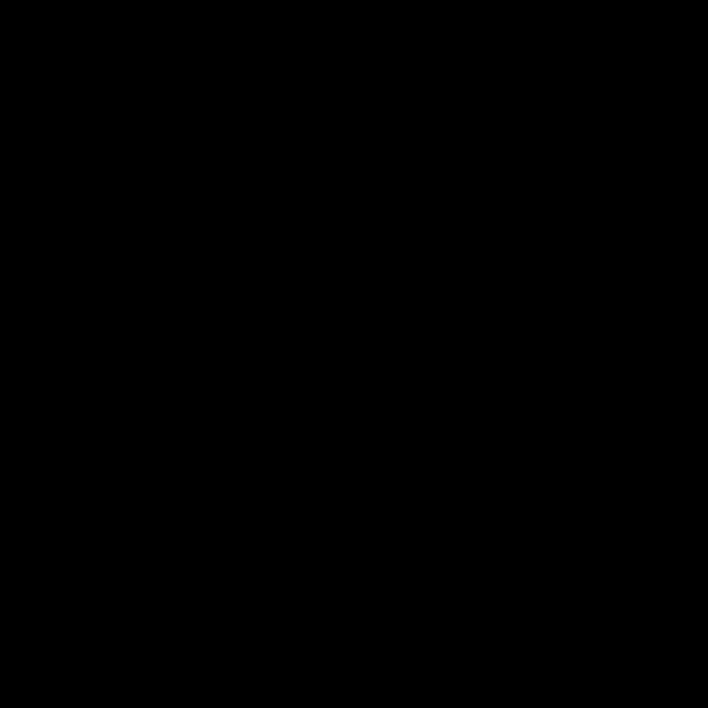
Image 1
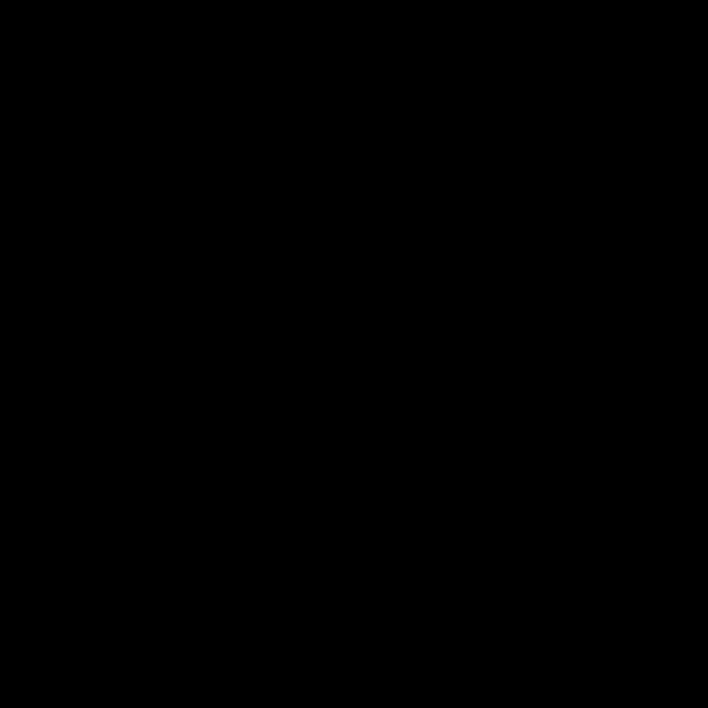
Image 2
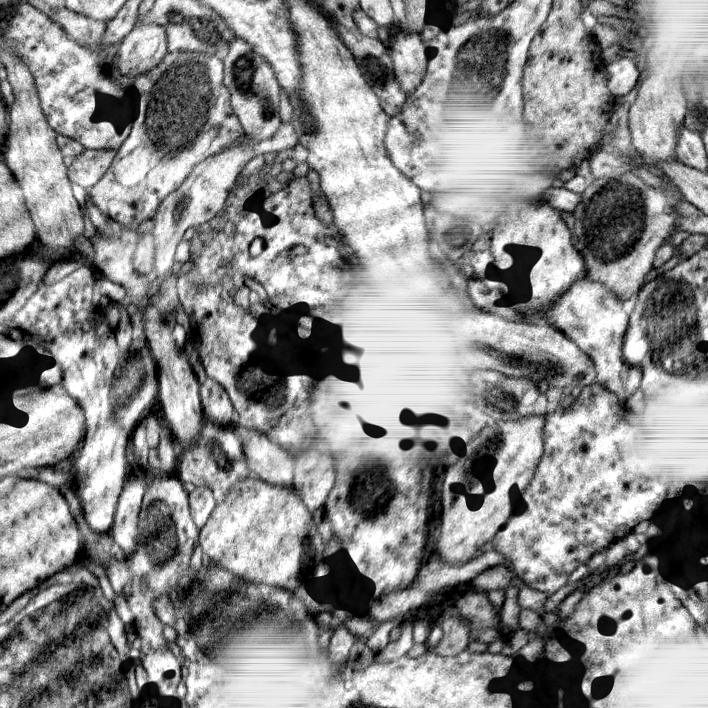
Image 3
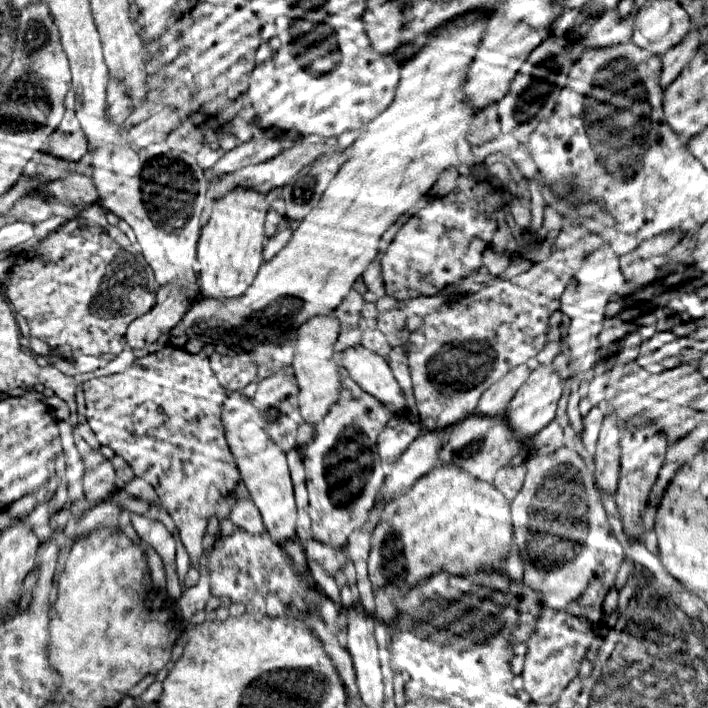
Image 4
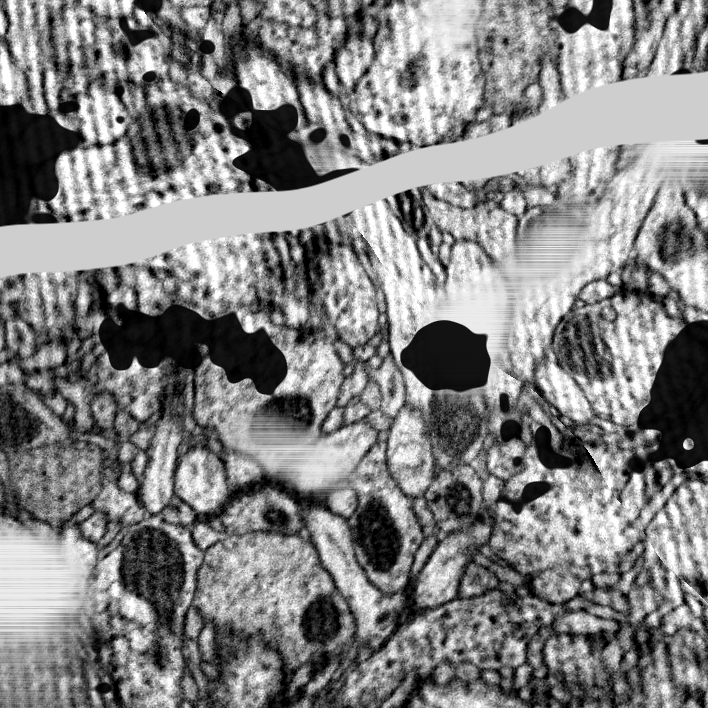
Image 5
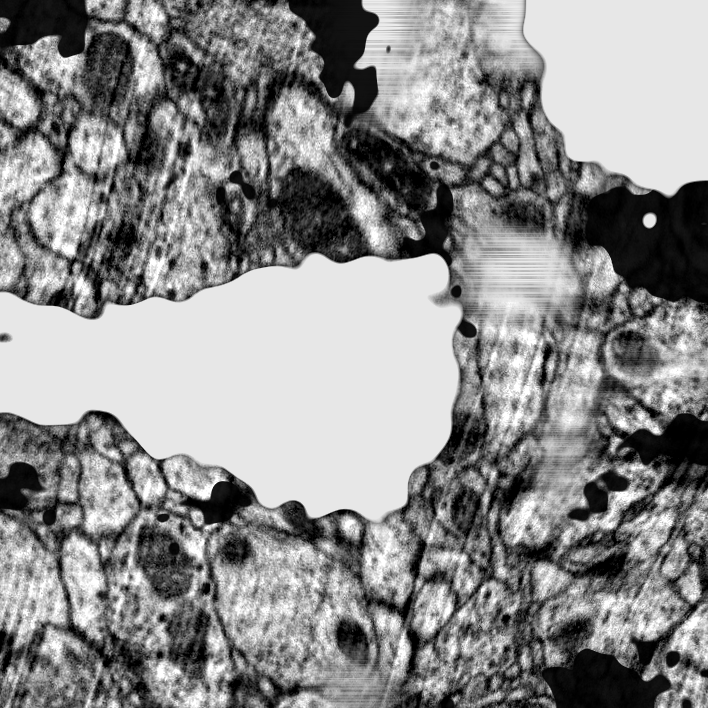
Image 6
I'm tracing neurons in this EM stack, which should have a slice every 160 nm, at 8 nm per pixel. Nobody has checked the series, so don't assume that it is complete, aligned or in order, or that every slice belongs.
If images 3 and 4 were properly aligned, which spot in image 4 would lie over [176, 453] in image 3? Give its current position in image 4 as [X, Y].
[548, 423]

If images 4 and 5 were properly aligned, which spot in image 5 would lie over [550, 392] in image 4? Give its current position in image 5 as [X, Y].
[182, 459]

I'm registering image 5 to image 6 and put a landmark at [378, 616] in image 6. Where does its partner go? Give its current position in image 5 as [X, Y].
[359, 608]

